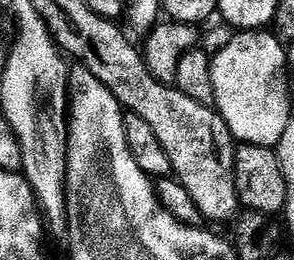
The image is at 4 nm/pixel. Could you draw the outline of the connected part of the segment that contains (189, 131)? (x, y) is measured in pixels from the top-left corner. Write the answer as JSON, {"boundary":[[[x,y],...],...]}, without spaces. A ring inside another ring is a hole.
{"boundary":[[[87,65],[88,71],[112,91],[126,113],[135,113],[152,127],[160,147],[170,160],[170,172],[192,195],[203,218],[226,221],[240,213],[238,178],[236,176],[236,142],[224,119],[210,105],[202,105],[181,93],[178,88],[162,84],[146,65]],[[235,148],[235,149],[234,149]]]}

